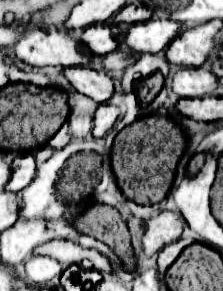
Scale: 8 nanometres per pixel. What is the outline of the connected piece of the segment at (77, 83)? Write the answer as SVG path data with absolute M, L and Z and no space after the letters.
M70 66L70 68L64 68L62 74L72 84L74 90L94 98L96 102L104 102L112 96L114 82L102 70L92 70L86 66Z

